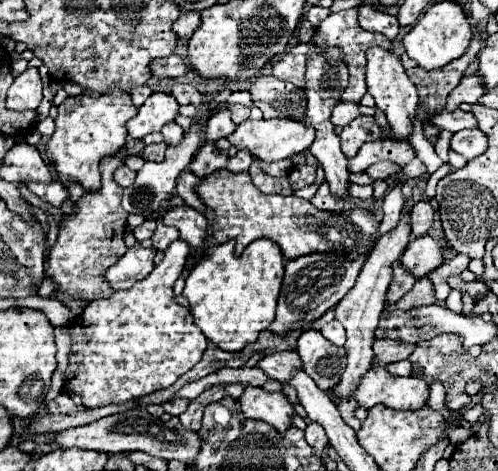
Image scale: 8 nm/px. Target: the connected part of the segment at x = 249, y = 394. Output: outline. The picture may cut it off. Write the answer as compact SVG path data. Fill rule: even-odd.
M254 386L244 390L240 404L246 418L262 420L280 434L284 434L292 426L292 416L296 414L294 406L282 392L266 392Z

